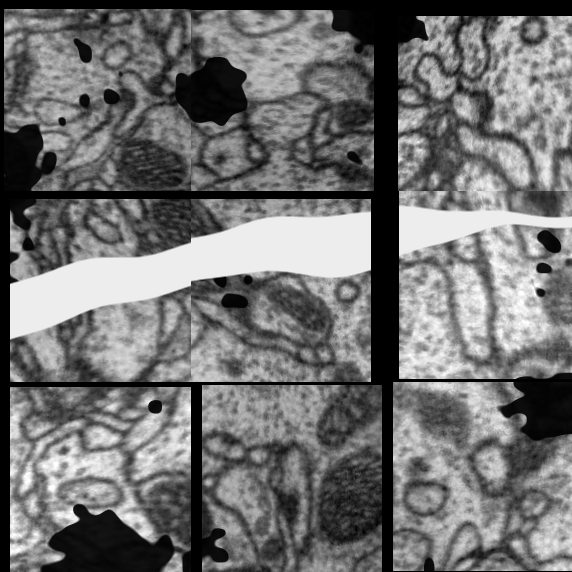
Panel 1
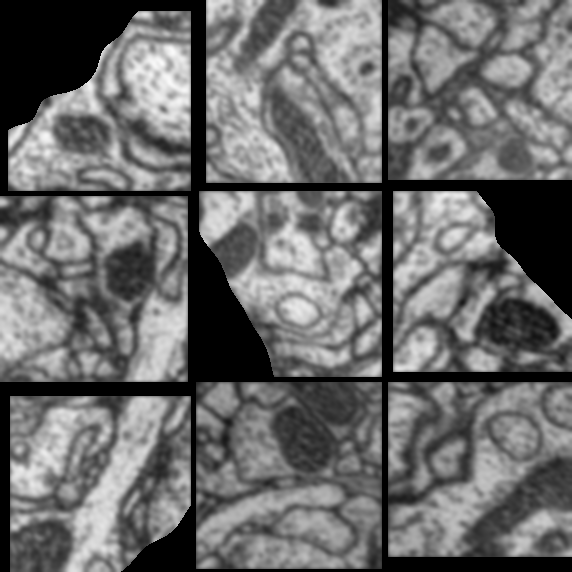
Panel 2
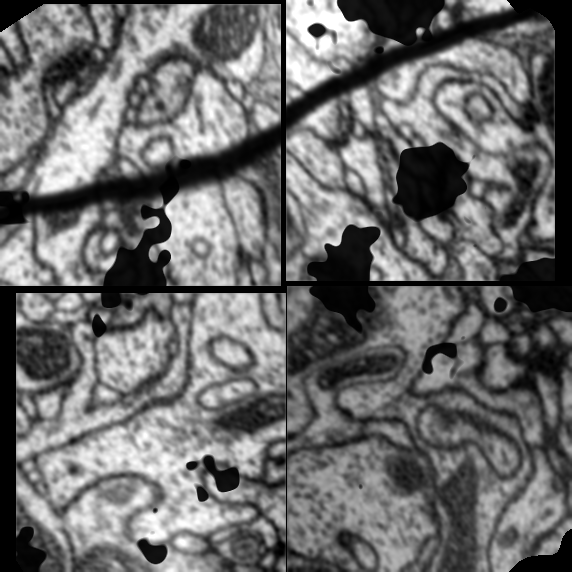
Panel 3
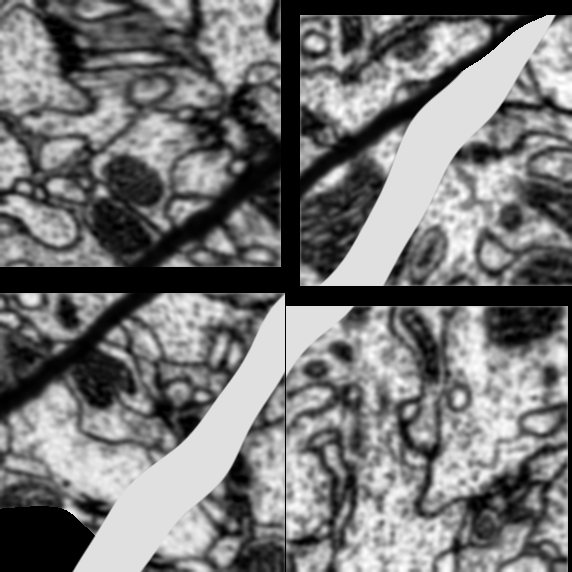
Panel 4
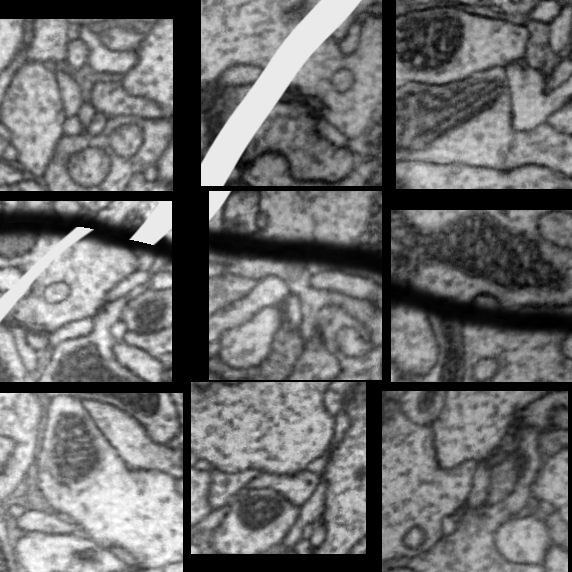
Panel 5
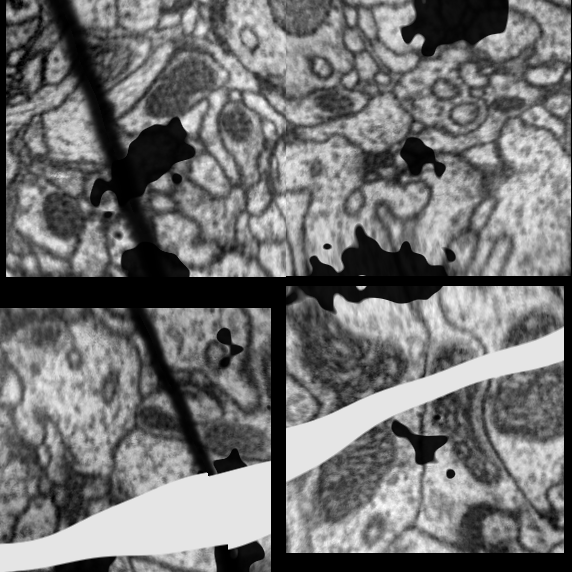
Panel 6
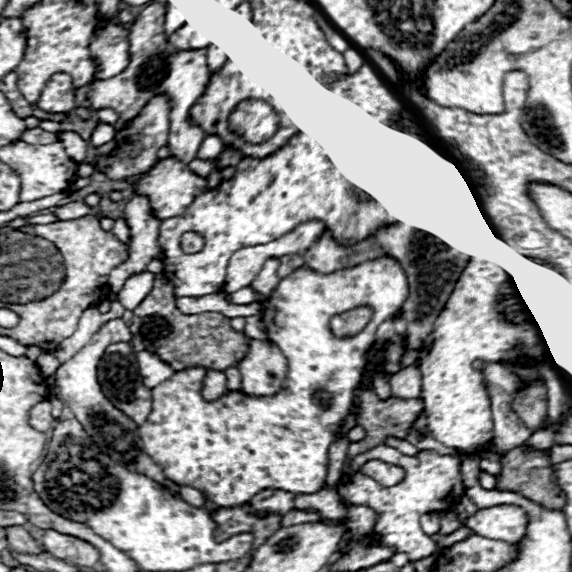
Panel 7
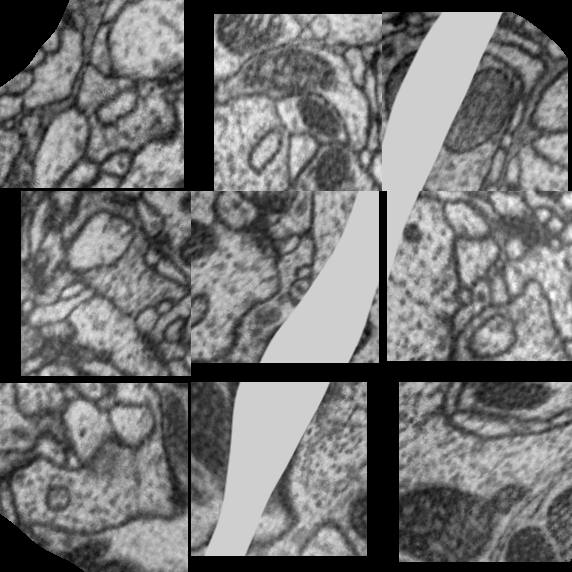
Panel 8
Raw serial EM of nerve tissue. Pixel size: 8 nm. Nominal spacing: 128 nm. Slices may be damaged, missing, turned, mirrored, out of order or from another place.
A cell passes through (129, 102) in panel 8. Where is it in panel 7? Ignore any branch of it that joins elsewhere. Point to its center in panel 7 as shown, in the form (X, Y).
(127, 510)

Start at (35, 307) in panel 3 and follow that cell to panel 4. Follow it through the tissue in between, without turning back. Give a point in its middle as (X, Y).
(226, 551)

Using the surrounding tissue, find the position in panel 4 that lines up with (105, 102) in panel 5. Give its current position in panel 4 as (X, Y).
(107, 47)

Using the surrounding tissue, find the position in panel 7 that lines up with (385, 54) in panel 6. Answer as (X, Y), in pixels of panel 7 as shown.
(74, 190)

